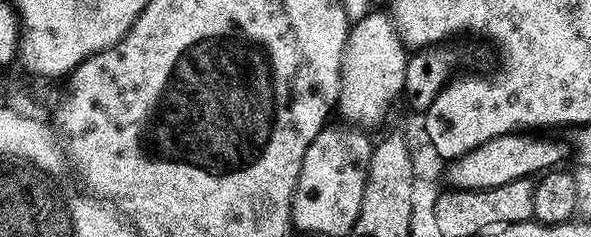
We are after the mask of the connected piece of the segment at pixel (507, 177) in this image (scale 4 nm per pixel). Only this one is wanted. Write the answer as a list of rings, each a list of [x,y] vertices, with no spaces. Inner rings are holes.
[[[517,132],[514,134],[503,134],[502,136],[495,138],[494,140],[490,140],[486,144],[482,144],[478,148],[474,148],[470,152],[466,152],[460,158],[451,159],[451,161],[447,163],[446,169],[443,171],[443,174],[442,174],[443,181],[445,183],[448,181],[447,185],[451,187],[451,189],[453,190],[489,190],[490,188],[498,188],[502,184],[510,184],[511,182],[513,182],[514,180],[518,180],[519,178],[543,175],[545,172],[551,171],[553,168],[559,167],[556,165],[558,165],[559,162],[563,160],[564,150],[566,154],[566,148],[565,148],[565,145],[563,148],[563,146],[558,142],[550,142],[540,137],[544,137],[544,136],[527,136],[520,132]]]

